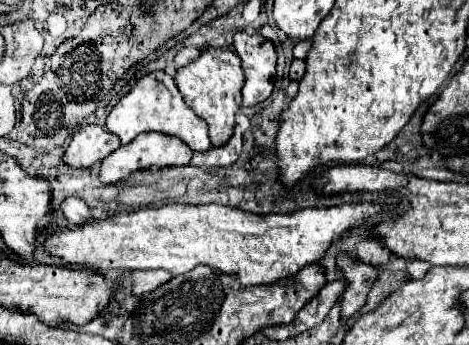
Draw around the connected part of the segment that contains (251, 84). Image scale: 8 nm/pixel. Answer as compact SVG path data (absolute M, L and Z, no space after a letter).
M239 31L233 37L233 51L239 55L245 71L243 107L265 101L271 95L275 81L275 45L259 33L249 35L247 31Z

